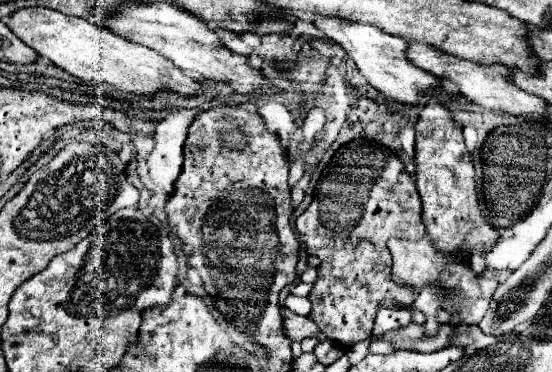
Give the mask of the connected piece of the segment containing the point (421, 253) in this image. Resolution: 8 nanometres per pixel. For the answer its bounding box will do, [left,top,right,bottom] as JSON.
[389,236,491,324]

